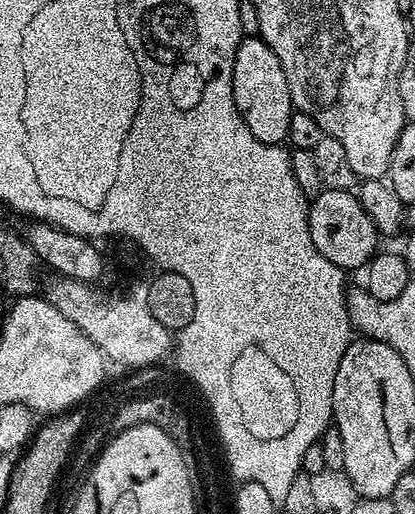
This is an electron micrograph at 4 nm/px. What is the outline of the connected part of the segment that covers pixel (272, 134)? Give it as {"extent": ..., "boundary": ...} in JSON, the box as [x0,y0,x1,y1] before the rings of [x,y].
{"extent":[233,36,295,145],"boundary":[[[260,36],[242,37],[233,65],[233,99],[241,119],[251,128],[251,136],[263,144],[282,145],[288,139],[291,116],[295,113],[287,72],[275,52]]]}

